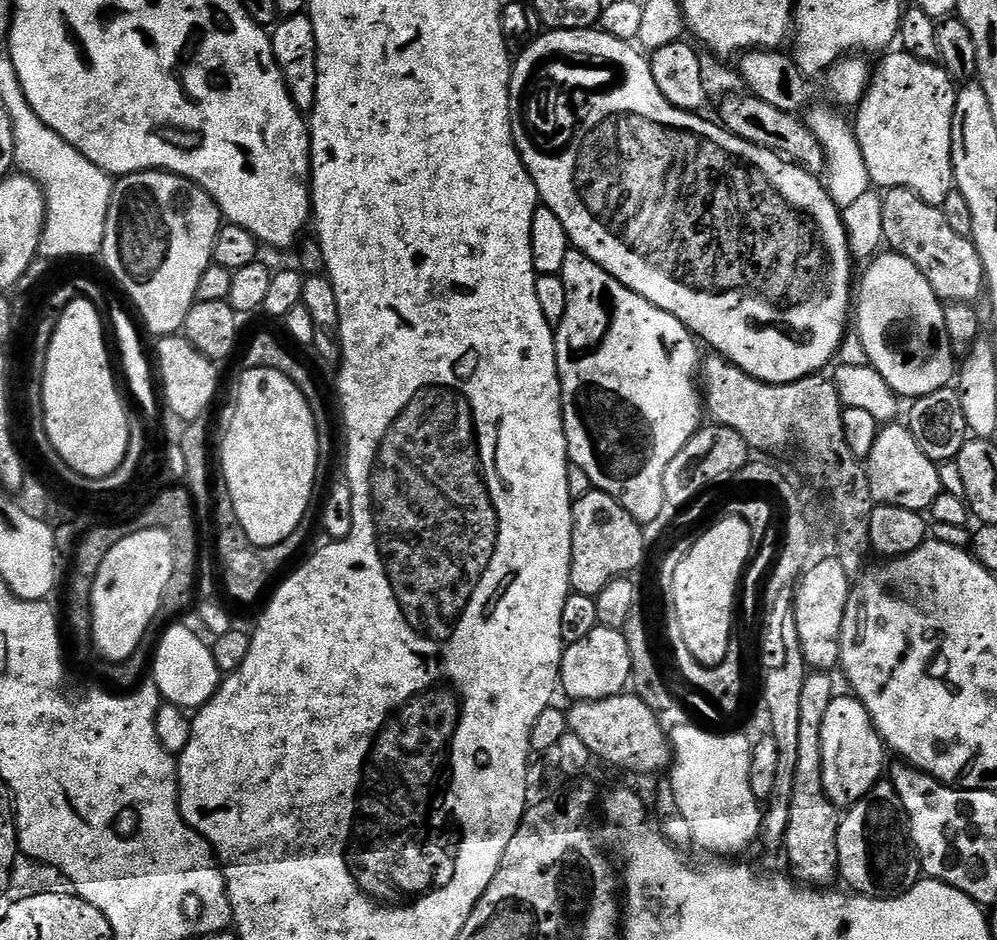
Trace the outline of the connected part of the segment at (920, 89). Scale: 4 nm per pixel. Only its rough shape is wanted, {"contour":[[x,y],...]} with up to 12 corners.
{"contour":[[903,50],[855,109],[875,187],[943,206],[958,88]]}

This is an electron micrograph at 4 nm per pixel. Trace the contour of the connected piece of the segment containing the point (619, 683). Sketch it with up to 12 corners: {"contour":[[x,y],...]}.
{"contour":[[595,628],[564,649],[569,701],[619,696],[632,679],[623,631]]}

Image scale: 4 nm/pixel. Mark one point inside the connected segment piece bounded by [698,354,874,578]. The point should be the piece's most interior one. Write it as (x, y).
(808, 414)

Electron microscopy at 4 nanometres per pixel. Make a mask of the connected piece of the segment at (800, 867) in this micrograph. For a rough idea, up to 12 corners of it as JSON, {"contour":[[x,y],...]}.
{"contour":[[831,675],[802,686],[798,770],[784,848],[808,886],[838,876],[841,813],[824,792]]}

